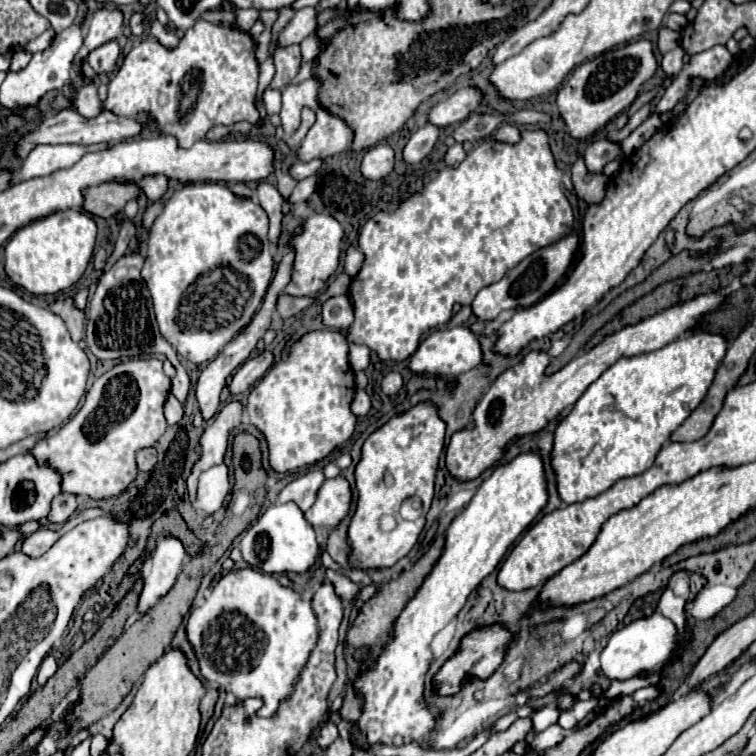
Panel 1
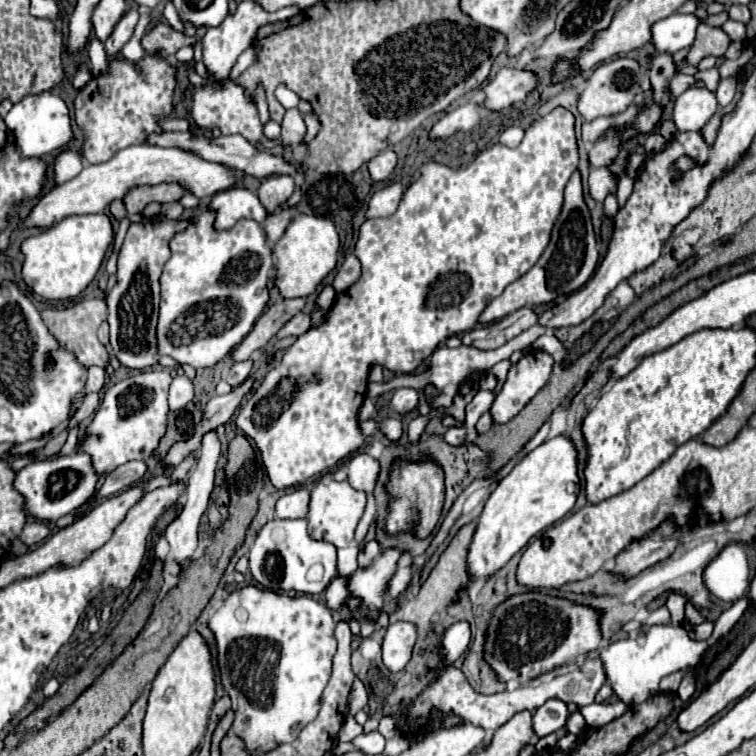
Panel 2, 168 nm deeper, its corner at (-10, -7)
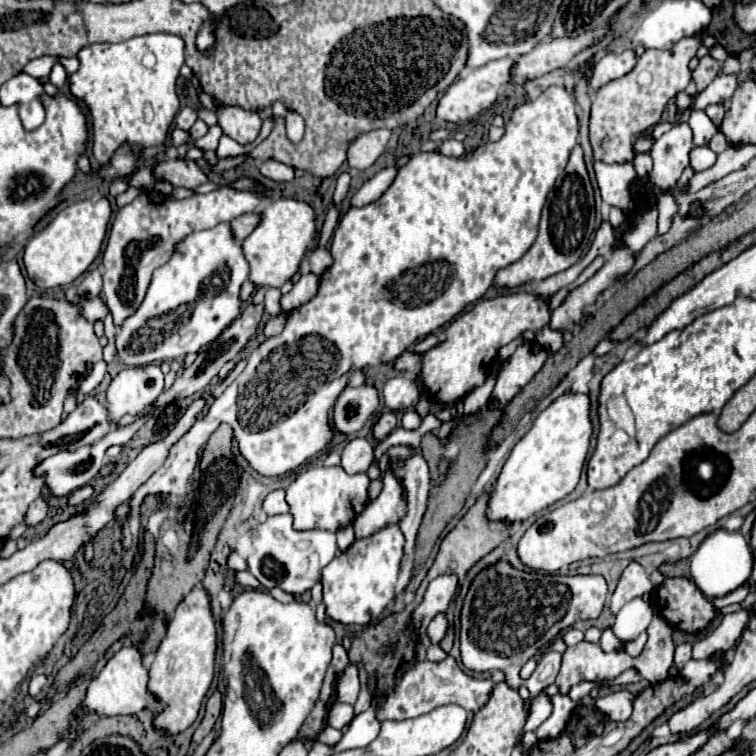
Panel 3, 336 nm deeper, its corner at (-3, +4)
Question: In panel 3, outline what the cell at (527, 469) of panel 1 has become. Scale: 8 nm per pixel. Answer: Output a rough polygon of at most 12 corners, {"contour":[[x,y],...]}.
{"contour":[[587,393],[537,415],[493,487],[487,517],[523,521],[579,483]]}

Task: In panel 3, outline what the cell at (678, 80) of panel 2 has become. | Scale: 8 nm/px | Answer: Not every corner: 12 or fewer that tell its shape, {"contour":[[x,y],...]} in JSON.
{"contour":[[705,55],[693,71],[693,83],[701,93],[721,69],[721,63]]}

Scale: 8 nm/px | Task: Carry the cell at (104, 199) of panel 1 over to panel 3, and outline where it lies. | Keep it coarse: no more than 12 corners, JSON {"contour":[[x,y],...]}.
{"contour":[[175,149],[155,167],[155,179],[195,189],[209,181],[195,161]]}

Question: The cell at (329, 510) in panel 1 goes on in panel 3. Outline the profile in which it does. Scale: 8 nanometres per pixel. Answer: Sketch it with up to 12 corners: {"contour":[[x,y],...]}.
{"contour":[[341,465],[297,475],[285,501],[297,531],[339,531],[371,479]]}

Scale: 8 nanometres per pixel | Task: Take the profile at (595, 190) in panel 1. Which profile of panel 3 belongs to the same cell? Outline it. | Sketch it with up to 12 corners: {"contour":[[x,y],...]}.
{"contour":[[685,41],[647,49],[635,69],[599,87],[589,139],[607,163],[685,91]]}

